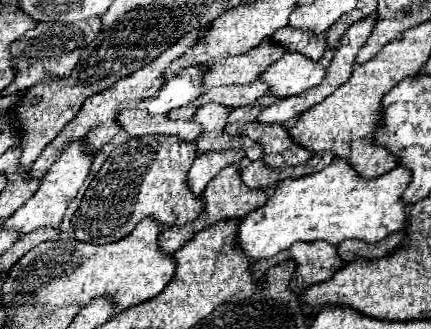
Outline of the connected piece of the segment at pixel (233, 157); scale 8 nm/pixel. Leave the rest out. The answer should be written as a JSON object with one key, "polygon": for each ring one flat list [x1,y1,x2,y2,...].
{"polygon":[[227,150,227,152,205,152,195,158,189,174,187,184,195,196,203,194,205,186,227,166,237,164,245,158,243,150]]}

